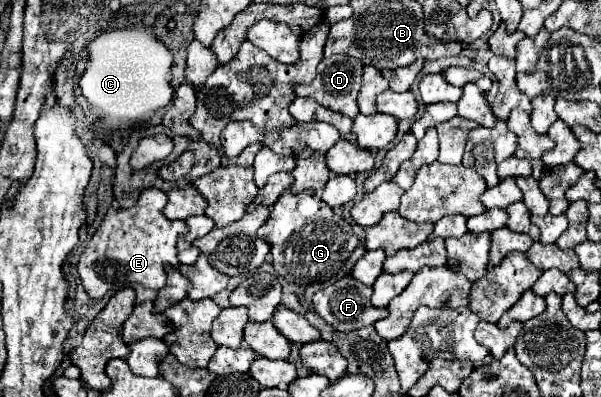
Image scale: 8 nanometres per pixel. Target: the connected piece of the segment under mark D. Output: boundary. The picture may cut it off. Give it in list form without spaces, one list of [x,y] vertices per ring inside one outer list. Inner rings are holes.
[[[336,54],[324,58],[318,64],[318,72],[312,84],[296,88],[298,96],[314,98],[318,104],[332,108],[348,118],[358,114],[356,96],[362,84],[362,64],[356,58]]]

